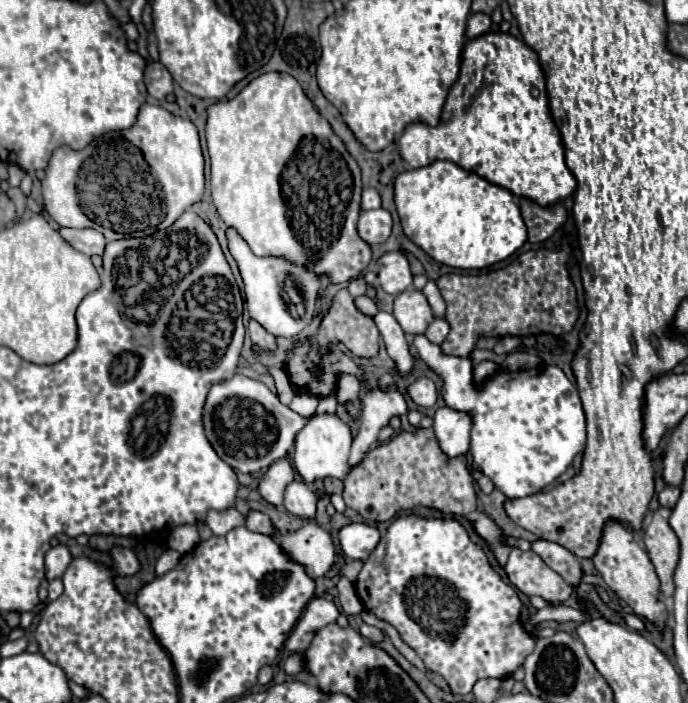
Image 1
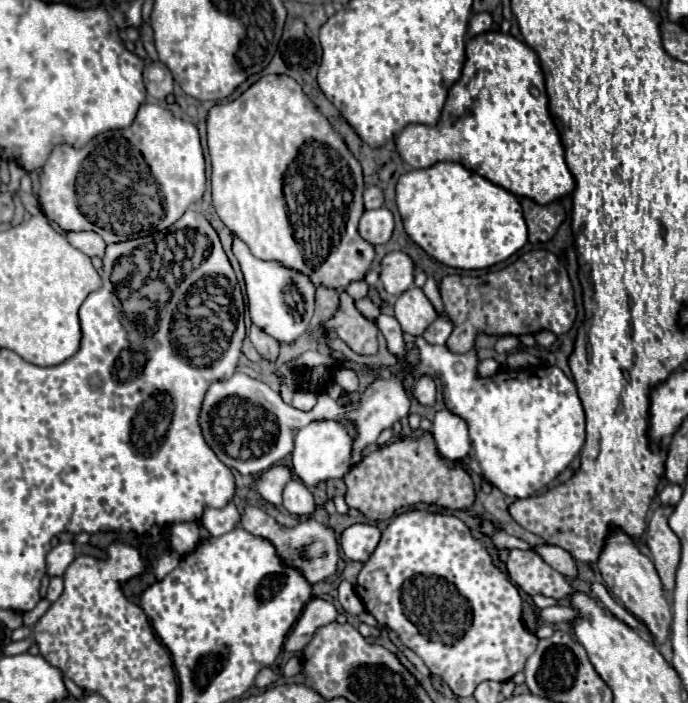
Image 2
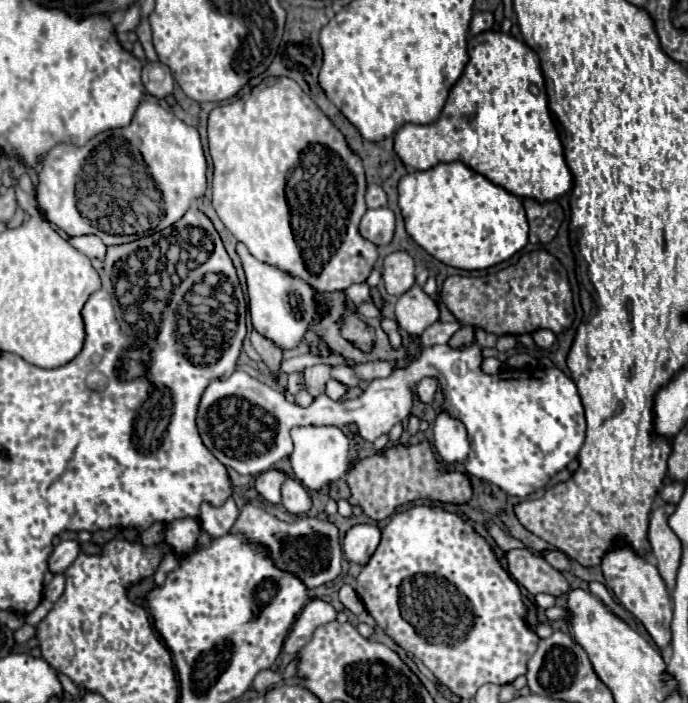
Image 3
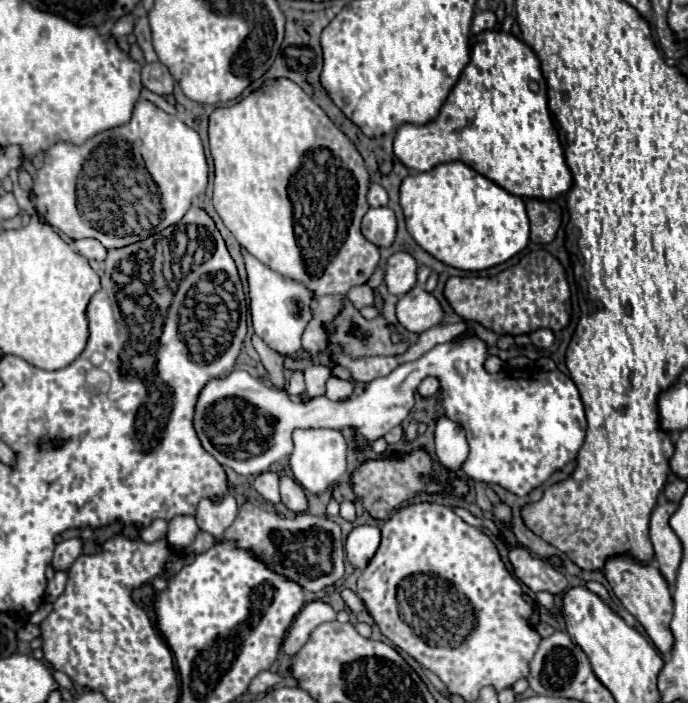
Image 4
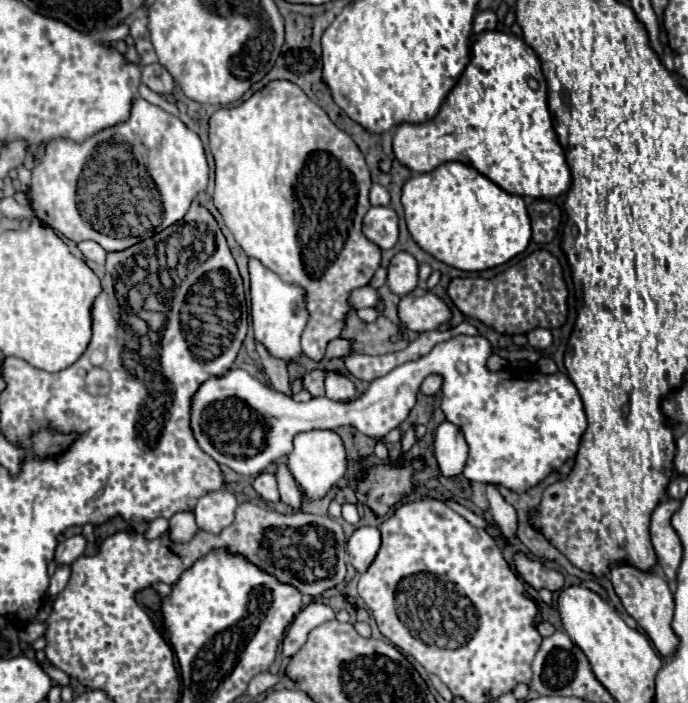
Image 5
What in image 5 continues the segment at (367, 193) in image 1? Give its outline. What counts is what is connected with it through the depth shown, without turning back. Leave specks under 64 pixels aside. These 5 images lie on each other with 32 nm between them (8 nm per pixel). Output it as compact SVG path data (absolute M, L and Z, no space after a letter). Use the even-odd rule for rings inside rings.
M374 184L370 190L370 204L372 206L388 206L390 204L390 194L384 186Z

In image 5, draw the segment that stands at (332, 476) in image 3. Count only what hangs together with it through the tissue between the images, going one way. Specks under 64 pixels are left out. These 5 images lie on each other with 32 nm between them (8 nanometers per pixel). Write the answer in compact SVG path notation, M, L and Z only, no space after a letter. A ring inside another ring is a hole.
M332 430L300 432L294 440L294 450L288 454L288 468L306 498L322 500L346 472L346 452L340 436Z

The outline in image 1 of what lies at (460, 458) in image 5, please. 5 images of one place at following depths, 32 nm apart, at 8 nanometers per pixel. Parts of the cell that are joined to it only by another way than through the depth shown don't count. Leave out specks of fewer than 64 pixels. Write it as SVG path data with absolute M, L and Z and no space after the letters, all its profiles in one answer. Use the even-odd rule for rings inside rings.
M448 406L436 410L432 426L440 450L448 458L464 456L470 450L470 420Z

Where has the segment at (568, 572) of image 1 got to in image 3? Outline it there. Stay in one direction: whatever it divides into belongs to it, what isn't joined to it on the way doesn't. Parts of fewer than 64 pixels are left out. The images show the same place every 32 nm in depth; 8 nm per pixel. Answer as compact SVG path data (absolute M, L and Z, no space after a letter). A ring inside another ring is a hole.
M544 552L544 558L546 558L546 562L550 564L550 566L554 566L556 570L560 570L560 572L564 572L564 570L568 570L570 568L570 562L568 562L568 558L566 558L566 554L562 554L562 552Z

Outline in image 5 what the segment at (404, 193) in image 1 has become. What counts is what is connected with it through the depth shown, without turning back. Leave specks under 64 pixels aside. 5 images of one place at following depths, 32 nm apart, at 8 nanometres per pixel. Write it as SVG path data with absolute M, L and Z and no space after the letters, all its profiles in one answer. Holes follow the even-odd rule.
M446 162L428 174L412 176L402 188L402 206L416 244L458 270L480 272L500 266L522 254L532 240L524 198L498 188L478 170L460 162Z

